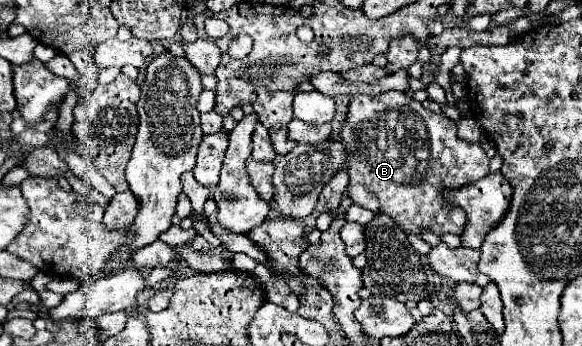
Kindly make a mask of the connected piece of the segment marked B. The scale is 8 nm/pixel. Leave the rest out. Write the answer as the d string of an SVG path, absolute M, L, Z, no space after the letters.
M395 90L383 92L383 94L379 94L379 96L353 96L353 98L351 98L351 104L349 104L349 116L347 116L343 125L339 140L329 138L329 140L325 140L325 142L321 142L321 144L315 144L315 146L311 146L311 144L297 144L291 152L287 152L285 156L279 156L279 158L275 160L275 174L273 174L273 188L275 188L275 192L273 192L273 202L279 206L281 216L283 216L283 218L305 218L305 216L309 216L309 214L313 212L315 204L317 204L317 196L319 196L323 184L335 174L335 170L339 170L339 168L343 166L343 162L345 162L347 174L349 174L349 178L351 178L351 182L349 182L349 196L351 196L351 200L353 200L355 204L359 204L359 206L363 206L363 208L369 208L369 210L373 210L375 214L383 212L383 214L391 216L403 232L415 232L415 234L419 234L421 228L427 228L427 230L431 230L431 232L435 232L435 234L439 234L439 236L445 234L445 232L461 234L461 230L463 230L463 226L465 226L465 214L461 212L461 208L447 208L445 202L443 202L443 198L441 198L441 192L443 192L445 188L459 188L459 186L463 186L463 184L469 184L469 182L479 180L479 178L483 178L483 176L489 174L489 158L485 156L481 144L479 144L479 142L469 144L469 142L461 140L461 138L457 136L457 122L451 120L451 118L447 118L445 114L435 114L435 112L431 112L429 108L425 108L421 102L417 102L413 96L409 96L409 94L405 94L405 92L395 92Z

